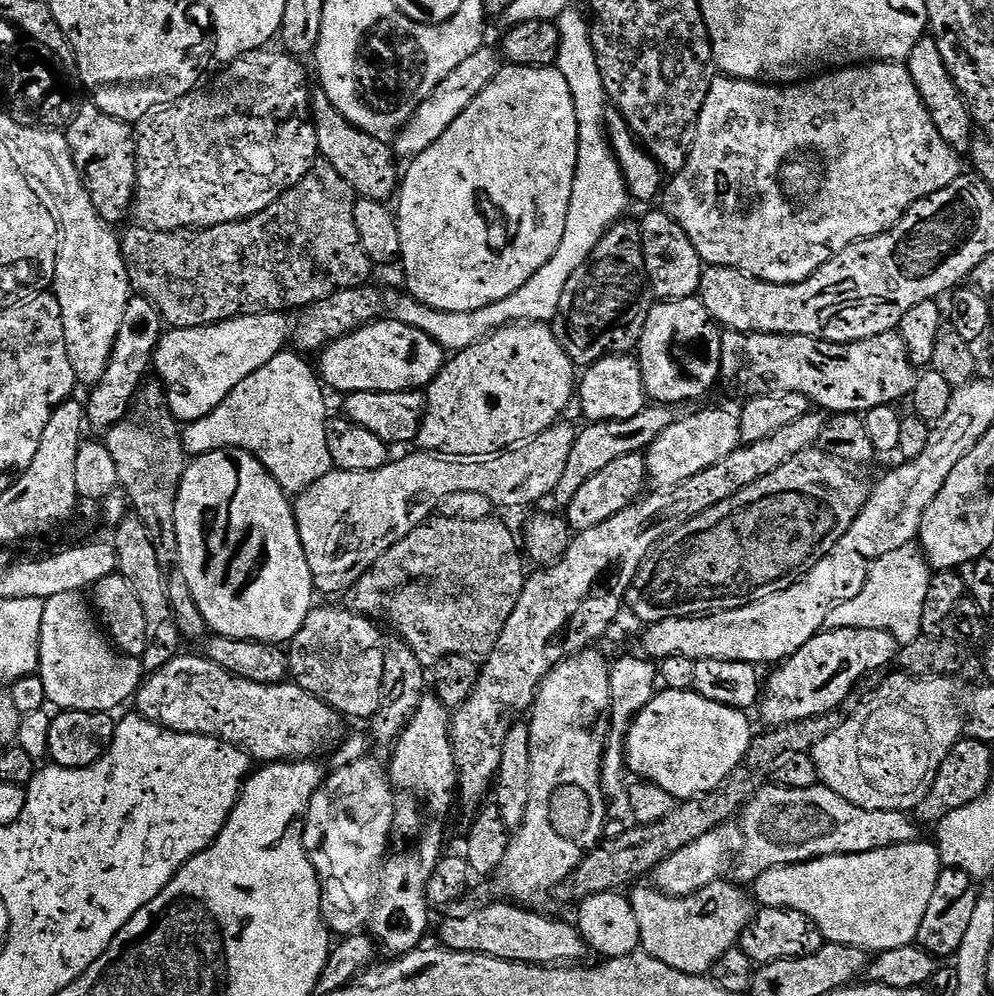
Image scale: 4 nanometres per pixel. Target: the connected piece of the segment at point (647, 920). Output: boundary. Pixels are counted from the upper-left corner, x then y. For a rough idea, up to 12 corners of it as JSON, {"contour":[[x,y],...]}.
{"contour":[[721,878],[692,896],[633,887],[640,948],[711,973],[752,922]]}

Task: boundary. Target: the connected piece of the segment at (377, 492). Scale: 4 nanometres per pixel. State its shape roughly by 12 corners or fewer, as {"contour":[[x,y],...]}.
{"contour":[[577,425],[471,458],[415,450],[294,500],[312,587],[347,593],[466,490],[548,500]]}

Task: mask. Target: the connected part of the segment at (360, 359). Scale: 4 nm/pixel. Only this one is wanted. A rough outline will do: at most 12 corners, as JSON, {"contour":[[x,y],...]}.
{"contour":[[391,318],[319,353],[331,391],[427,389],[446,353]]}

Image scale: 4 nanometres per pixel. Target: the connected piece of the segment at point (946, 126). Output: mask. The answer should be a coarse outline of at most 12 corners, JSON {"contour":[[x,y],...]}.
{"contour":[[925,34],[906,63],[942,140],[971,153],[972,111]]}

